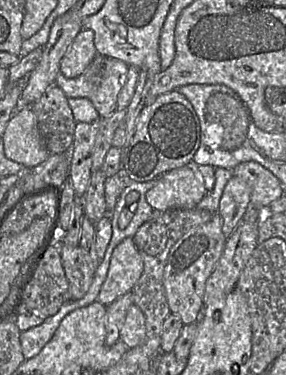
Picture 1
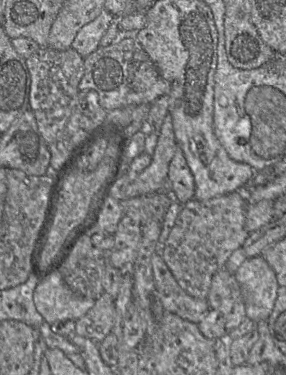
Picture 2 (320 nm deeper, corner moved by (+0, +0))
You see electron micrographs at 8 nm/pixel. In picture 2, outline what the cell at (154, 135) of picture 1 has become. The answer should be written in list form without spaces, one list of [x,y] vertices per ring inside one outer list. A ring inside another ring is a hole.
[[[180,147],[177,148],[169,165],[167,191],[182,204],[194,199],[194,177]]]

